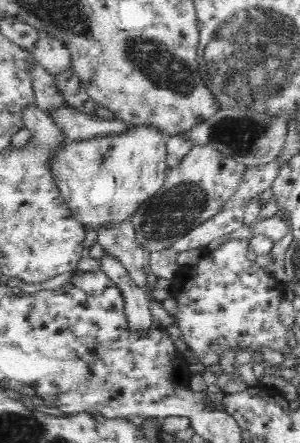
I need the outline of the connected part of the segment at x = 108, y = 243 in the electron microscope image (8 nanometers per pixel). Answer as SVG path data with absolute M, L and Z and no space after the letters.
M125 220L121 224L99 230L98 243L105 252L121 263L127 270L129 279L139 289L147 290L145 266L150 258L150 253L140 246L131 220Z

